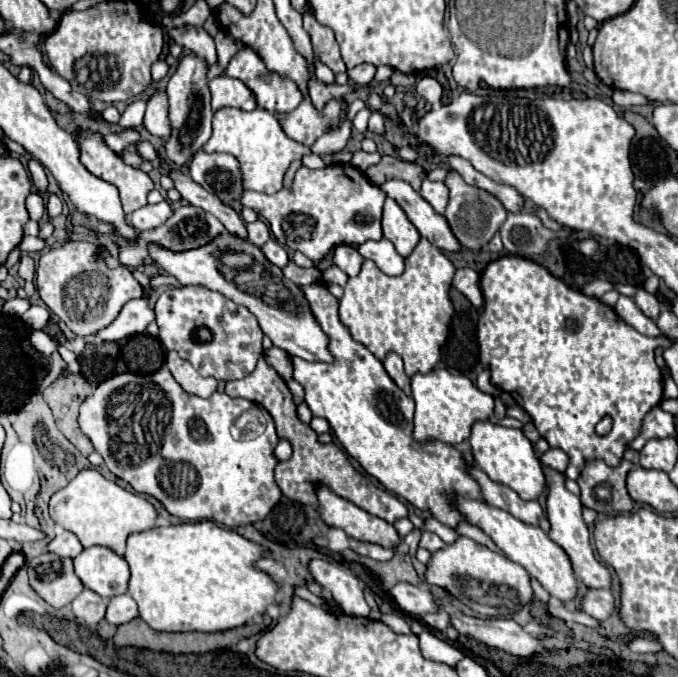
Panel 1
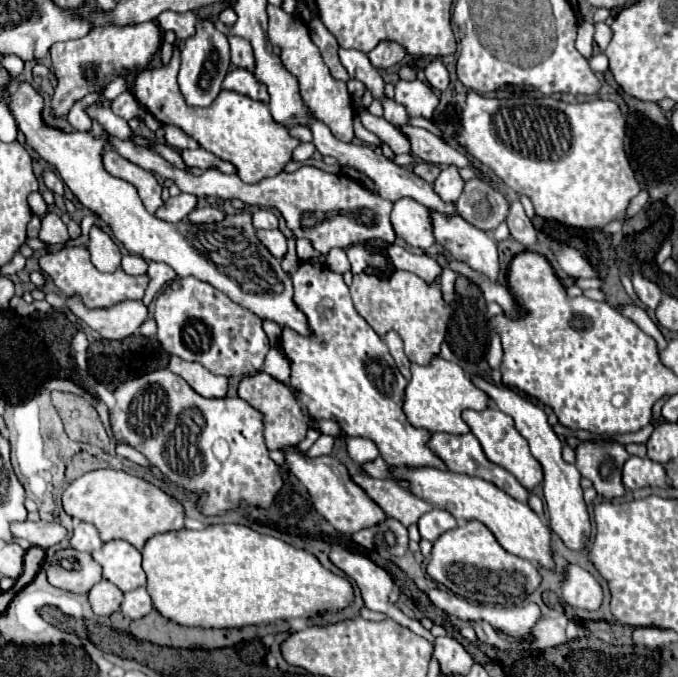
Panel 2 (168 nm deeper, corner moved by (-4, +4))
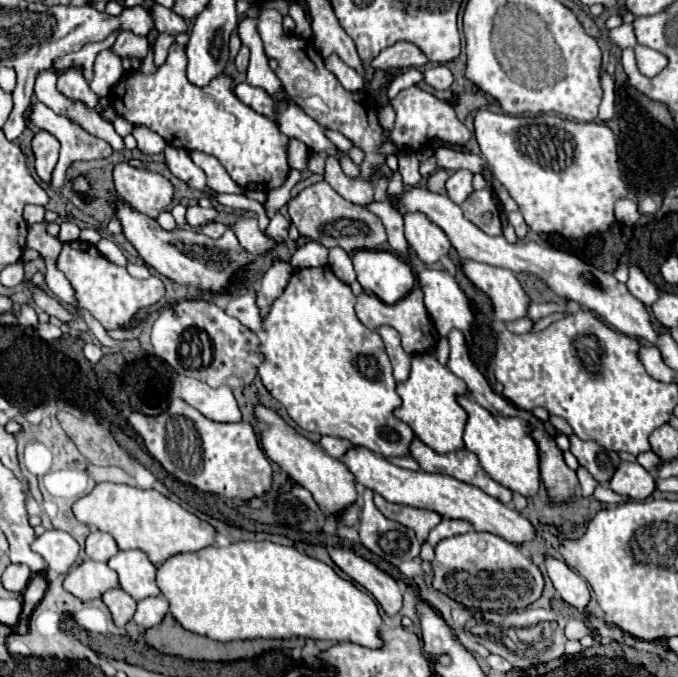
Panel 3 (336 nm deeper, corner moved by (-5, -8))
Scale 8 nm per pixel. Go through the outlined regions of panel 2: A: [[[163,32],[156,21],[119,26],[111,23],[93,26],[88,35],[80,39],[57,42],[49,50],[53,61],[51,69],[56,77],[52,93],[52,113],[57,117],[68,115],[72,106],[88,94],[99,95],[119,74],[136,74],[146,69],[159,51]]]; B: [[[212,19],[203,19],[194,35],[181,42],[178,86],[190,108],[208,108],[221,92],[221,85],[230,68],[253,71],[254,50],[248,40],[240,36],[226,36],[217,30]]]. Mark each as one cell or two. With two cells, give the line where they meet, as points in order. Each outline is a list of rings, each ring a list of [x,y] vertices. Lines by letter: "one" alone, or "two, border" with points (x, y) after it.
A: one
B: two, border (226, 36), (229, 52), (231, 67)

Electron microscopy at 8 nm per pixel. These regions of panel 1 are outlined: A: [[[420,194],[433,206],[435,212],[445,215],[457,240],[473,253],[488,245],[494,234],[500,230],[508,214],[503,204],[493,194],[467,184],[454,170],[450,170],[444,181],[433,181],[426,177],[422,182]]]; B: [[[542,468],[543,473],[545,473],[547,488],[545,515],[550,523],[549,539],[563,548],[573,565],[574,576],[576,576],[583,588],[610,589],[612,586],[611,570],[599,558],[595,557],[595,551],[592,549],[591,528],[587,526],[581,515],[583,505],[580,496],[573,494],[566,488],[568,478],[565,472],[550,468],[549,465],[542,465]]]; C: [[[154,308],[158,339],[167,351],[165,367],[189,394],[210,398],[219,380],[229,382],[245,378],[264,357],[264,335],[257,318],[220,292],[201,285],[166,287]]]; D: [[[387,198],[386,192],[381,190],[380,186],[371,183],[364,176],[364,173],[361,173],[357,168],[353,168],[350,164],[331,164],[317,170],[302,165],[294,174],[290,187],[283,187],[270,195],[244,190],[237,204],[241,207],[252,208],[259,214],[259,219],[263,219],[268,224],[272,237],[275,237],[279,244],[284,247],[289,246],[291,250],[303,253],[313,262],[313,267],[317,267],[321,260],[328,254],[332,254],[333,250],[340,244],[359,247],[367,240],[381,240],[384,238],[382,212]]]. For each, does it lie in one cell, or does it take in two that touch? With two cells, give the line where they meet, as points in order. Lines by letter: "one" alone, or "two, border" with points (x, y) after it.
A: two, border (444, 181), (449, 194), (444, 213)
B: one
C: two, border (167, 352), (173, 350), (183, 359), (186, 359), (202, 375), (212, 376), (217, 381)
D: one

